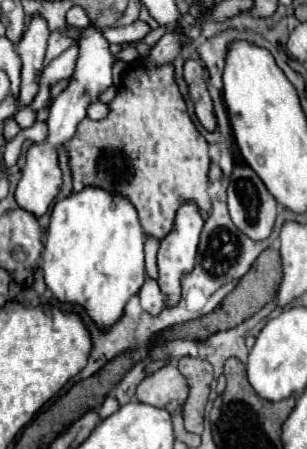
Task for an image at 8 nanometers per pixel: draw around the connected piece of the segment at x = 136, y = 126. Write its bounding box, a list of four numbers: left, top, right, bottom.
[65,63,211,241]

